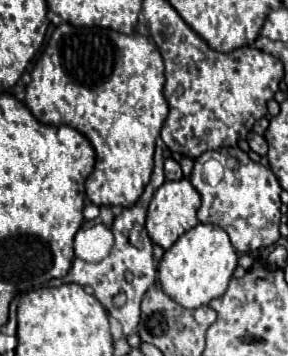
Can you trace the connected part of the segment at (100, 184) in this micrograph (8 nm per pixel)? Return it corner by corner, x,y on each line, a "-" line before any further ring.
61,23
53,31
31,77
33,79
27,85
25,95
25,105
31,113
41,123
69,125
79,133
85,133
97,153
95,169
85,183
89,201
99,207
133,205
141,197
143,187
149,183
155,139
159,137
161,125
169,113
169,103
163,95
163,59
157,47
139,33
123,35
103,27
73,27
69,23

